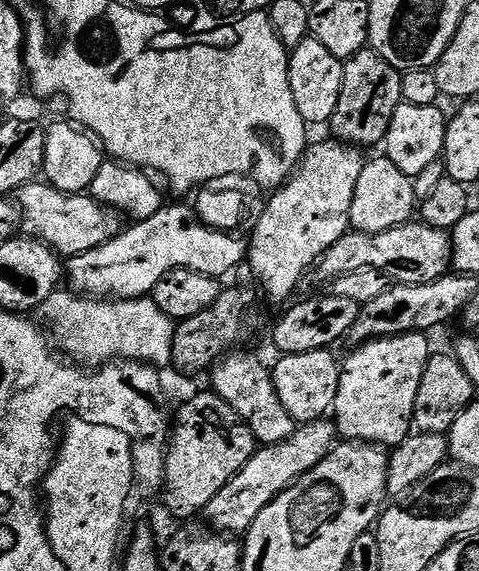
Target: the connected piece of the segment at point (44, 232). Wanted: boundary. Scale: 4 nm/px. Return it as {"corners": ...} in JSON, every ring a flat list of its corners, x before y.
{"corners":[[42,179,29,181,23,189,19,189,16,200,22,211,21,232,43,241,63,259,84,255,84,251,92,251,92,247,104,247,104,243,121,235,124,228,122,214,101,205,94,197,53,189]]}

